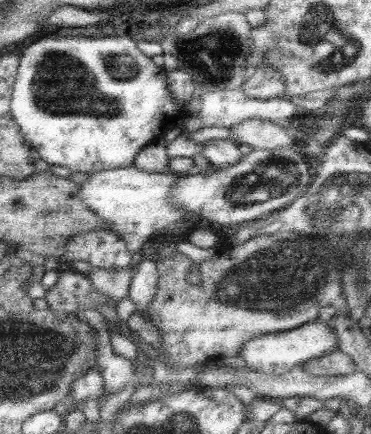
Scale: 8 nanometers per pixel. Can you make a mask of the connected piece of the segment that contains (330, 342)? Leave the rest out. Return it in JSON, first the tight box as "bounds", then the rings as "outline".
{"bounds":[238,320,336,376],"outline":[[[315,320],[291,330],[251,338],[241,344],[238,355],[249,369],[270,376],[278,376],[309,360],[320,358],[334,348],[336,348],[336,336],[331,324],[319,323]]]}

